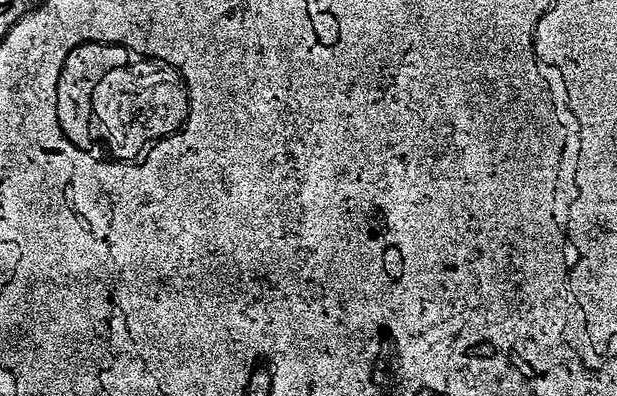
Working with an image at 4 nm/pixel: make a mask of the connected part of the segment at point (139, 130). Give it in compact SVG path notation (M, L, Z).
M138 64L138 68L126 68L126 72L110 72L110 100L114 104L106 104L106 92L102 92L102 104L94 104L94 108L98 108L98 128L110 140L114 156L134 156L138 148L146 148L146 140L170 132L186 116L186 92L182 92L178 76L170 68L154 68L154 64Z

